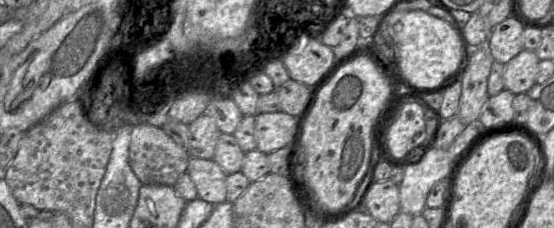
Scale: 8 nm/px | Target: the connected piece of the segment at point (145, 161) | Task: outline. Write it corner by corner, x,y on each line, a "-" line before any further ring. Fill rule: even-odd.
135,124
129,146
129,163
142,185
174,186
178,178
187,171
190,155
177,144
161,127

